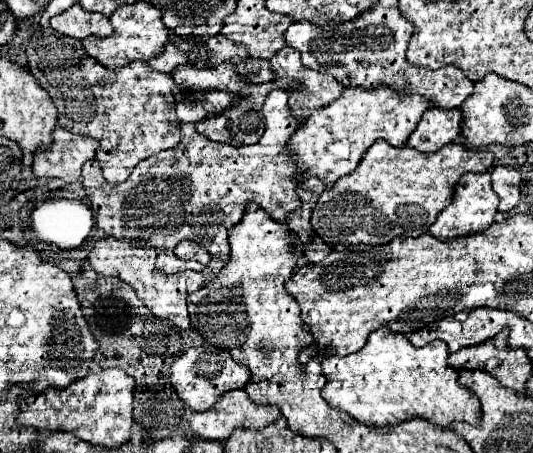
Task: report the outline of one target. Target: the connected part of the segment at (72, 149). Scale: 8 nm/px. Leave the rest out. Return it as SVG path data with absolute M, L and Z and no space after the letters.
M55 128L53 144L47 152L41 152L33 160L33 174L45 178L61 178L65 184L73 184L81 178L81 168L87 160L95 158L99 142L89 136L77 136L63 128Z

